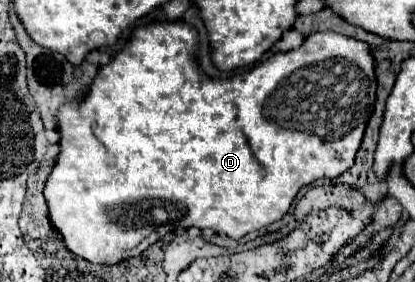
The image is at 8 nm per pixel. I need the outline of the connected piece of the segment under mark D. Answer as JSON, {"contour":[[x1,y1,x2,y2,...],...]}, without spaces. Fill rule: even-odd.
{"contour":[[165,21,165,23,149,23,149,25,141,25,141,27,137,27,137,29,131,33,129,41,127,41,127,43,125,43,125,47,123,47,123,49,121,49,121,51,111,59,111,63,107,63,107,65,99,67,99,71,97,71,95,79,93,79,93,81,91,81,91,85,89,85,89,91,87,91,85,99,83,99,79,105,65,103,65,105,61,105,61,107,59,107,59,111,57,111,57,131,59,131,59,135,61,135,61,139,59,139,59,155,57,155,57,163,55,163,55,167,53,167,53,171,51,171,49,179,47,179,47,183,45,183,43,195,45,195,45,199,47,199,47,207,49,207,49,221,51,221,51,227,61,235,61,241,65,243,65,247,67,247,71,253,75,253,77,257,81,257,81,259,85,259,85,261,89,261,89,263,115,265,115,263,119,263,119,261,123,261,123,259,131,259,131,257,141,255,147,247,151,247,151,245,153,245,153,243,157,243,163,235,167,235,169,231,173,231,173,229,177,229,177,227,213,229,215,233,225,233,225,235,227,235,227,237,231,237,231,239,241,239,243,235,247,235,247,233,251,233,251,231,257,231,257,229,261,229,261,227,265,227,265,225,269,225,269,223,273,223,273,221,281,219,281,217,287,213,287,209,289,209,291,201,295,199,295,195,297,195,297,191,299,191,301,187,305,187,305,185,309,185,309,183,313,183,313,181,317,181,317,179,325,179,325,177,339,177,341,173,345,173,345,171,353,165,353,161,355,161,355,153,359,151,359,145,361,145,361,137,363,137,363,131,365,131,367,119,371,117,371,111,373,111,373,103,375,103,375,89,377,89,377,85,375,85,375,83,377,83,377,81,375,81,375,67,373,67,373,61,371,61,371,49,367,49,367,45,363,45,363,41,355,41,353,37,345,37,345,35,331,33,331,31,327,31,327,33,313,33,313,35,309,35,309,37,303,41,303,45,301,45,299,49,293,49,293,51,272,55,267,60,247,69,247,71,230,76,231,79,209,79,209,77,199,69,199,65,197,65,197,63,195,63,195,59,193,59,195,51,197,51,197,31,195,31,191,25,183,23,183,21],[107,209,115,209,115,213,117,213,117,217,115,217,115,219,117,219,117,221,111,221,111,217,107,217]]}

